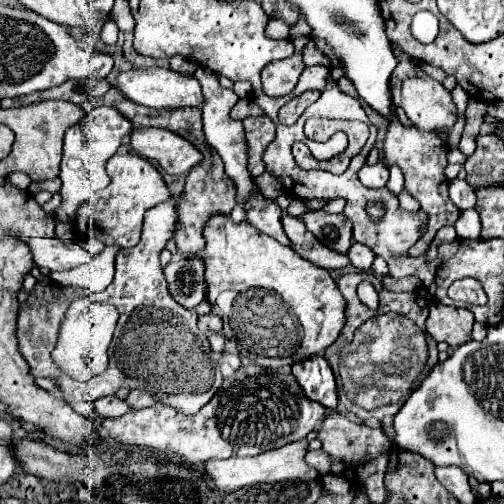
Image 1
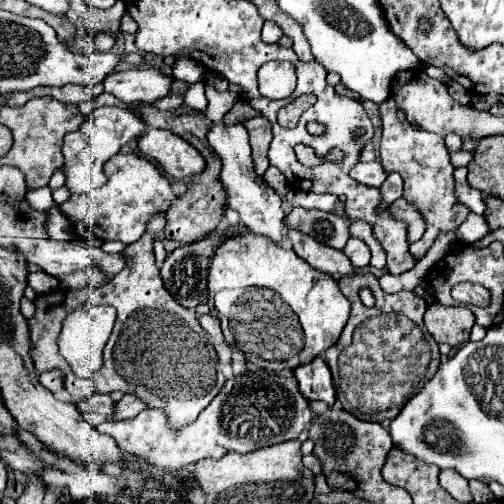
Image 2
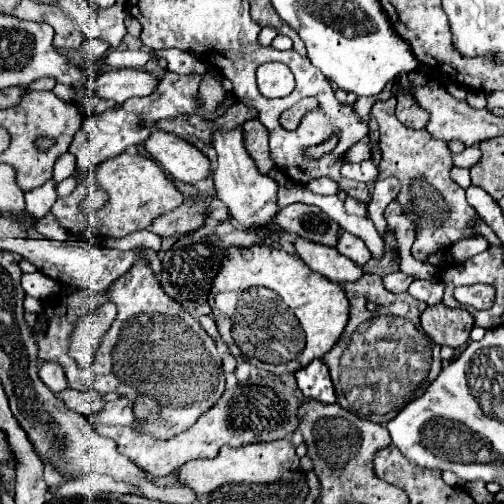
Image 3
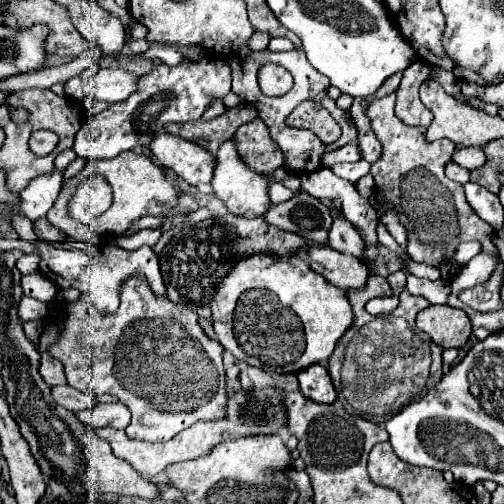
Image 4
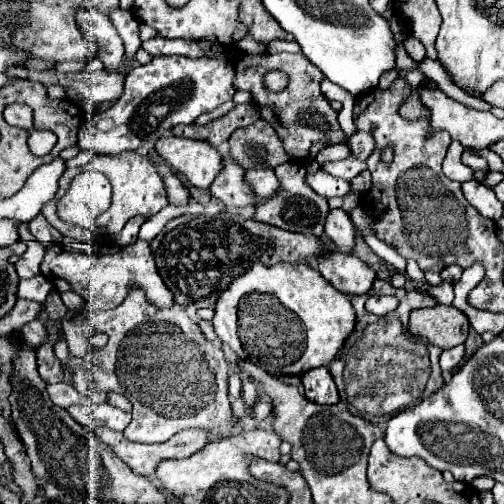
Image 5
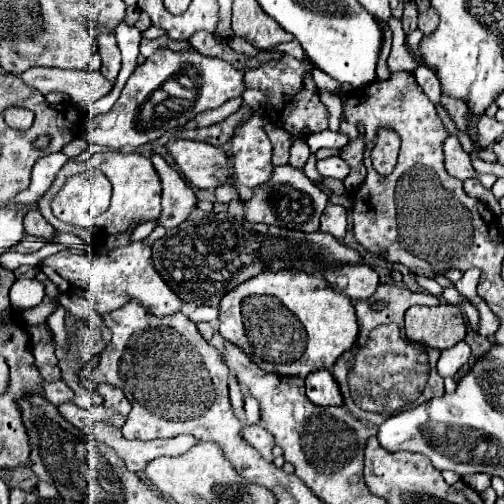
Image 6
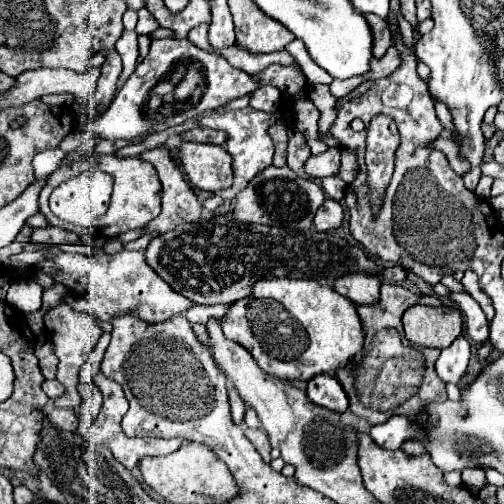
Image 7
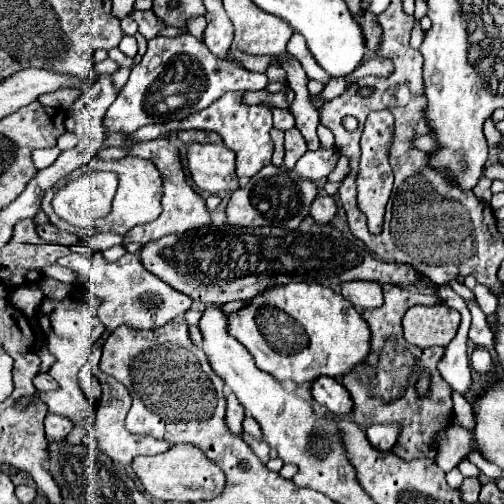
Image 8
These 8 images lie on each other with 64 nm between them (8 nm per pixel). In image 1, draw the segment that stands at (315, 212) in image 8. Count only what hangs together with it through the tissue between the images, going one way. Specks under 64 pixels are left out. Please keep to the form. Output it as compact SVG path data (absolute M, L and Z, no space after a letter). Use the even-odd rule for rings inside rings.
M354 242L352 248L350 248L350 252L348 252L348 258L350 258L350 262L352 262L354 268L358 268L358 270L370 270L372 262L374 262L374 252L368 246Z

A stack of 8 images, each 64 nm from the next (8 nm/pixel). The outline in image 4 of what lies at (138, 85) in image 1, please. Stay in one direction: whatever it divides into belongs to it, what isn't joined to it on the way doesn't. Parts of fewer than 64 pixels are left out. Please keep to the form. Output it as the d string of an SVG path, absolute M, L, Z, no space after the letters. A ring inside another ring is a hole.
M122 68L100 70L96 76L92 76L90 82L90 96L94 100L104 100L112 104L126 100L136 90L138 90L138 76Z

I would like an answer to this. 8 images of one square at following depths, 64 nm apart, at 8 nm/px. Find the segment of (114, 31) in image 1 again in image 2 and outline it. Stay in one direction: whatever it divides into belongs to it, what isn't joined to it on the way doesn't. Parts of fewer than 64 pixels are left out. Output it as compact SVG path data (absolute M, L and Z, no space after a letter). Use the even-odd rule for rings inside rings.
M100 32L100 34L94 38L94 44L96 44L96 48L98 48L100 52L108 52L108 50L114 46L114 42L116 42L116 38L114 38L112 32Z

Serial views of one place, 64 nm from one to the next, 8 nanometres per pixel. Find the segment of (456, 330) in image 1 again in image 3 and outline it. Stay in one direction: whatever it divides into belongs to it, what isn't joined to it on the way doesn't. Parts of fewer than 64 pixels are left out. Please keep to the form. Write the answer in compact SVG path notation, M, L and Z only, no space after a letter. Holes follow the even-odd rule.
M444 304L428 306L420 316L424 332L440 346L460 348L470 338L474 318L464 308L448 308Z

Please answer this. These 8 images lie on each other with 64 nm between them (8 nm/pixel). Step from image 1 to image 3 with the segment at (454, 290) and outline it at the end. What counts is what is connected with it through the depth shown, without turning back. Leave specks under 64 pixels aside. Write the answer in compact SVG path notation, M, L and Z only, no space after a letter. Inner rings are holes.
M474 284L474 286L458 286L456 290L458 302L466 306L474 306L478 310L488 310L494 304L494 288L486 284Z

